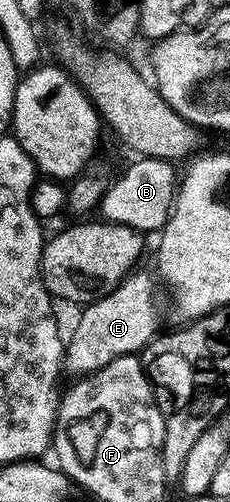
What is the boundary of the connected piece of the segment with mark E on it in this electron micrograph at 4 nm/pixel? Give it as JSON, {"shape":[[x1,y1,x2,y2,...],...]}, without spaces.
{"shape":[[142,270,131,271,112,293,81,308,82,316,74,332,68,335,64,347,64,367,69,374,71,371,71,376,90,375,120,357,141,352,155,338,158,331,158,303,154,300,155,276]]}

